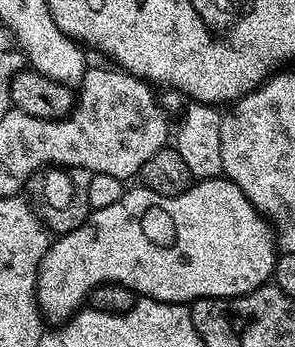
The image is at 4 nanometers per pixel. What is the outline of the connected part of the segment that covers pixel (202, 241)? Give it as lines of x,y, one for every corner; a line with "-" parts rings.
224,176
201,179
190,185
189,190
177,197
164,197
144,187
136,188
130,188
123,195
123,199
119,199
119,203
111,203
111,207
92,210
89,218
75,231
60,234
50,244
37,272
37,308
41,310
46,322
64,323
68,321
88,302
89,294
93,289
100,285
122,285
132,289
134,294
151,301
170,301
176,305
184,305
204,297
242,297
244,293
255,291
261,285
266,284
274,276
275,238
273,230
269,222
261,216
261,212
249,202
247,195
243,195
243,191
239,191
239,187
235,187
235,183
231,183

